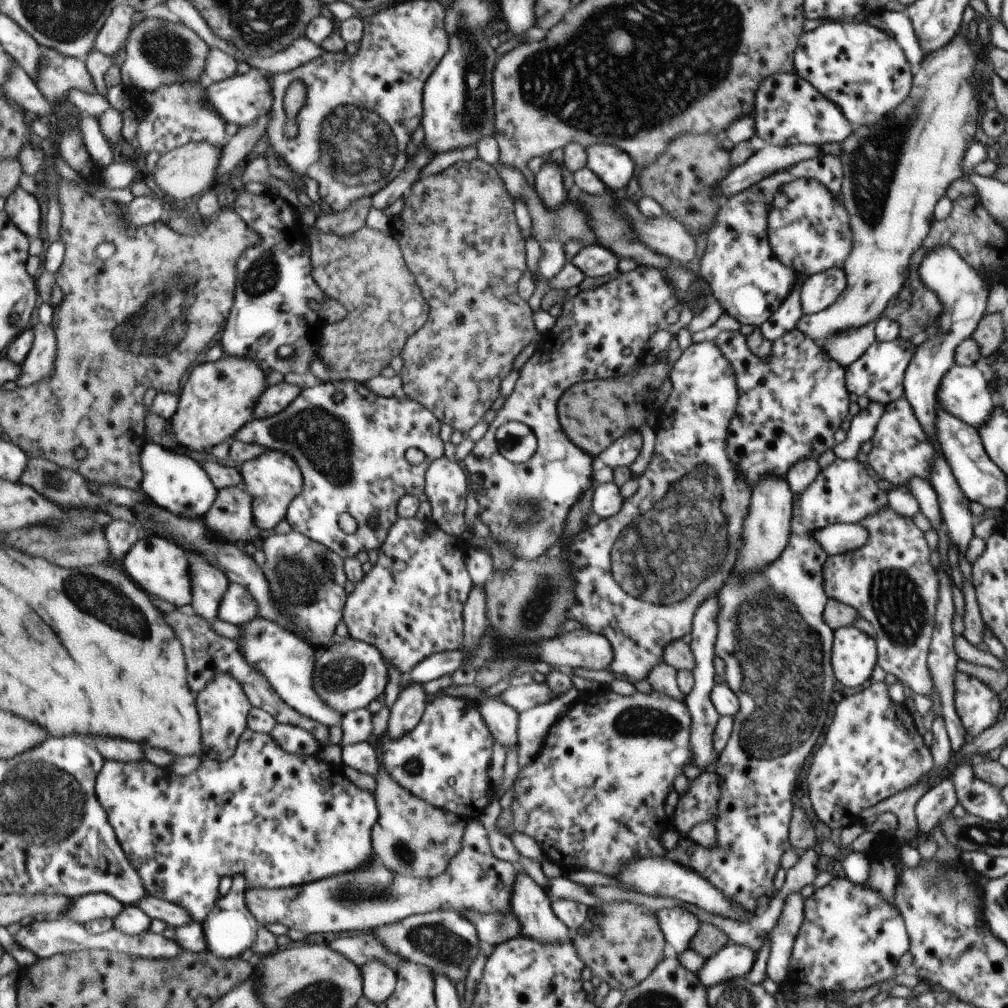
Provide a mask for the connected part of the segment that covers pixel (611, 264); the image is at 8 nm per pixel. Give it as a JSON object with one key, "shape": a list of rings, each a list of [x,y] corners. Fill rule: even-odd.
{"shape":[[[599,243],[581,247],[570,263],[585,277],[599,278],[612,274],[617,268],[617,255]]]}

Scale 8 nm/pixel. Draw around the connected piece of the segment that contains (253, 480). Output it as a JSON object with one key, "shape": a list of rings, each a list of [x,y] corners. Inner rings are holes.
{"shape":[[[268,449],[260,457],[244,463],[239,471],[244,476],[242,486],[254,498],[252,507],[257,528],[274,529],[286,518],[291,502],[303,492],[305,480],[298,461],[286,452]]]}

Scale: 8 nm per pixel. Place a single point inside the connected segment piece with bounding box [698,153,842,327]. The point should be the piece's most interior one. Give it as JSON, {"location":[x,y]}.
{"location":[749,283]}

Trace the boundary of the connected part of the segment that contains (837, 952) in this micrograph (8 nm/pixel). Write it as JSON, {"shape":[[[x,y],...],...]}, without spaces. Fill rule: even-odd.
{"shape":[[[833,877],[827,884],[815,889],[812,895],[802,900],[802,923],[794,933],[788,971],[782,989],[809,985],[819,993],[863,990],[872,984],[894,977],[897,973],[897,960],[909,948],[909,934],[896,905],[888,904],[882,899],[881,894],[861,883],[851,883],[847,877]]]}

